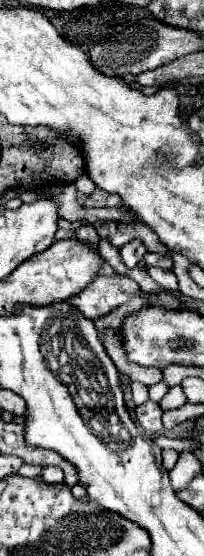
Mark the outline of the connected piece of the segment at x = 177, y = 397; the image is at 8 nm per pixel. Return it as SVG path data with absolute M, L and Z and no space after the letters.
M172 386L170 390L168 390L168 394L162 398L162 402L160 402L160 406L162 408L180 408L180 406L184 406L184 392L182 392L182 386Z

